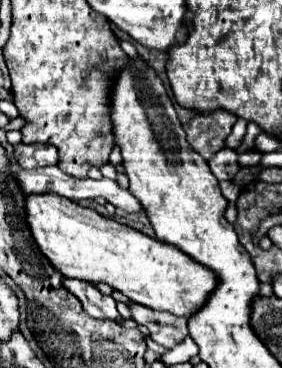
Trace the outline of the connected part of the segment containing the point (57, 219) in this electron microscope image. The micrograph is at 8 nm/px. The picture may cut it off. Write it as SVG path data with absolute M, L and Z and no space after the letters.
M28 194L26 222L40 252L64 278L106 282L132 302L152 310L190 318L218 286L218 276L176 250L172 244L154 240L126 224L104 218L92 208L80 206L60 194Z

